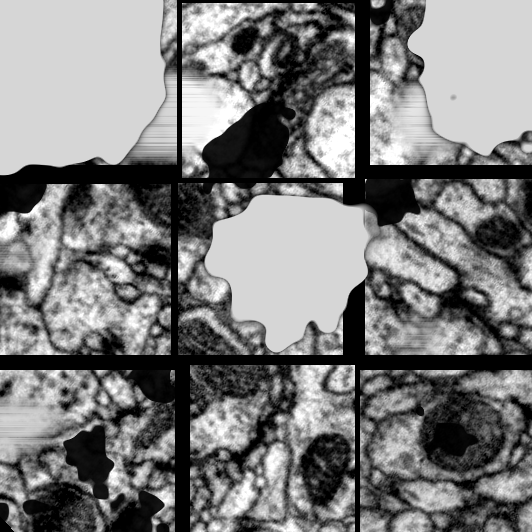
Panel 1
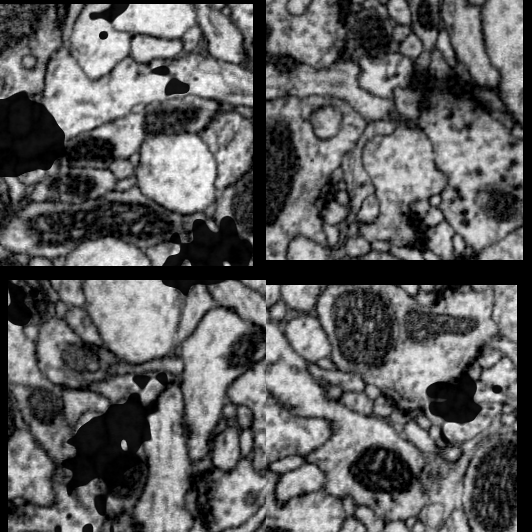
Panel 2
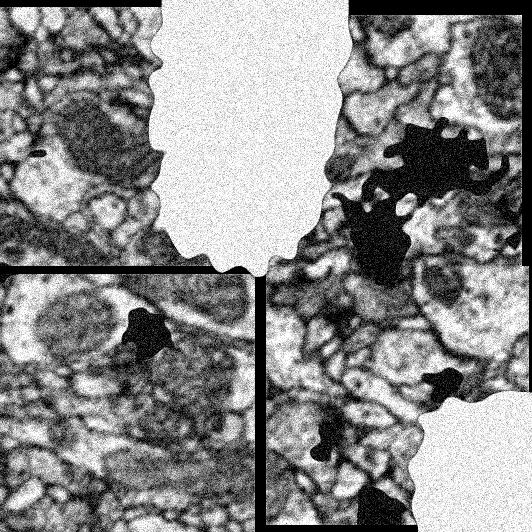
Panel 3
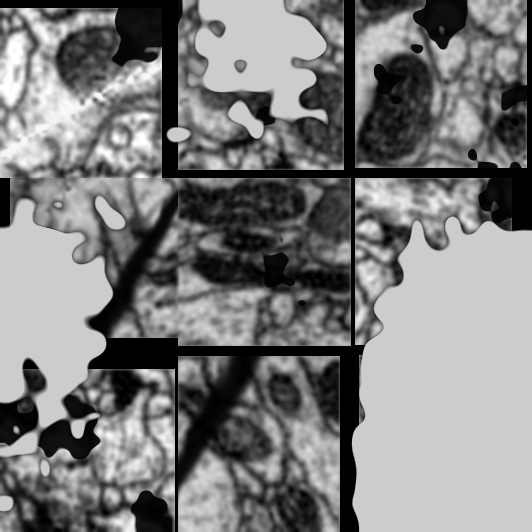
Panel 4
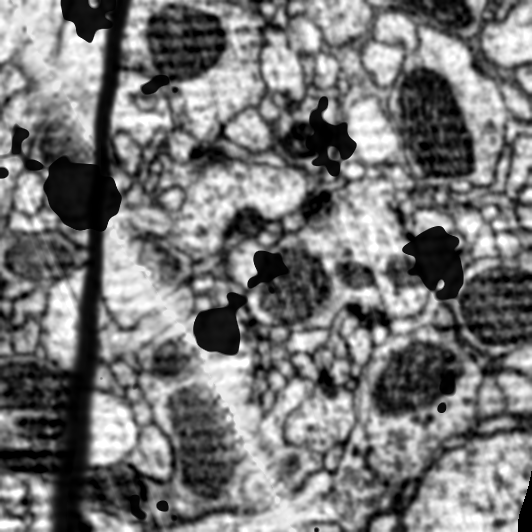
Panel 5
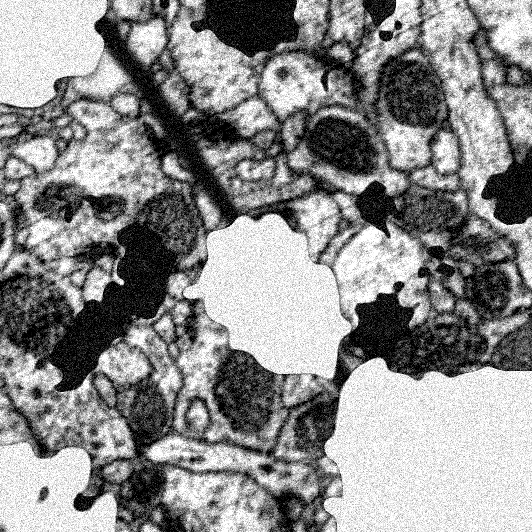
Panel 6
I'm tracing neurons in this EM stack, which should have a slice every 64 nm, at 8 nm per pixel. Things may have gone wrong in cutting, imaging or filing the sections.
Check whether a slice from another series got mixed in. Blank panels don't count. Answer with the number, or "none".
3

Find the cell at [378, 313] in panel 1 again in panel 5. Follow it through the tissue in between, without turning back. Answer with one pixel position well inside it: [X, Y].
[216, 190]

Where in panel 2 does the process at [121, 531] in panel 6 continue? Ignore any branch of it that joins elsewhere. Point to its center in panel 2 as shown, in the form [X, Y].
[399, 9]

